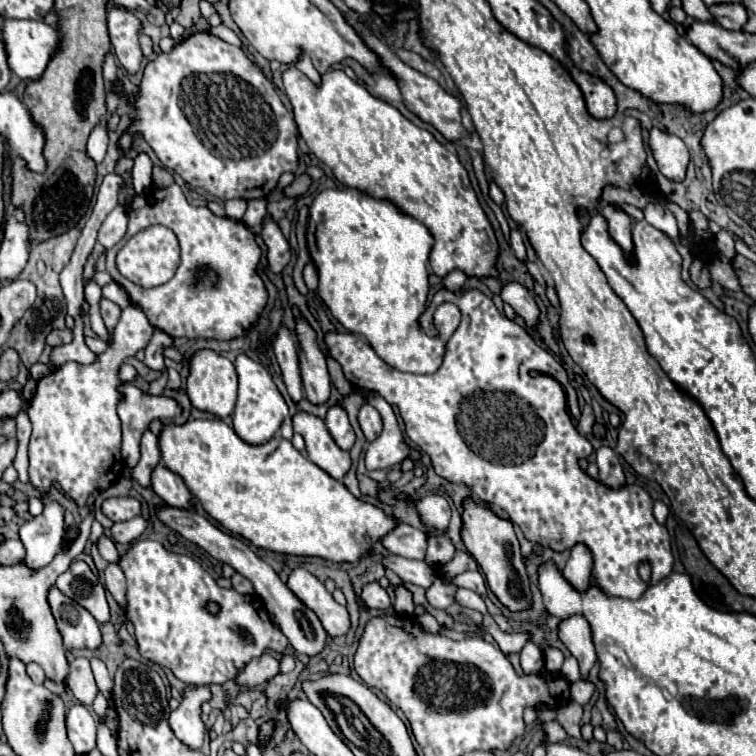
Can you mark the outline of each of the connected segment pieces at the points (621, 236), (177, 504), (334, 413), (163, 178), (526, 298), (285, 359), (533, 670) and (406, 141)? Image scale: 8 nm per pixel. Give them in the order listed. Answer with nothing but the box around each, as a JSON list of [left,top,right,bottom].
[[603,206,633,252],[151,462,191,508],[325,404,355,450],[153,166,173,188],[501,282,539,326],[273,326,303,400],[521,642,545,674],[283,66,497,278]]

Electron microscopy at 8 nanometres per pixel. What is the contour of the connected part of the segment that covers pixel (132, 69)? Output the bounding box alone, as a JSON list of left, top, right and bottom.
[107,6,143,76]

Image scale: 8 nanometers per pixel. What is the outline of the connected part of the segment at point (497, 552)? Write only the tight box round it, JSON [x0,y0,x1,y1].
[463,498,533,612]

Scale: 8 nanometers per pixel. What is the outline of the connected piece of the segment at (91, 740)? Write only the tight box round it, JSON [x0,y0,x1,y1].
[67,704,97,754]

